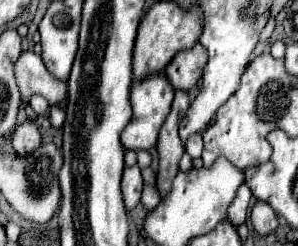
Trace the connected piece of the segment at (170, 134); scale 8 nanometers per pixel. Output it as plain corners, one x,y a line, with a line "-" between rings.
176,91
174,103
172,103
172,111
166,117
162,129
160,129
160,137
156,143
156,151
158,151
158,159
160,159
160,167
158,167
158,191
162,197
166,197
166,193
170,193
170,185
172,179
178,173
178,163
180,157
184,155
184,145
178,137
178,125
182,121
182,117
188,111
188,93
186,91

